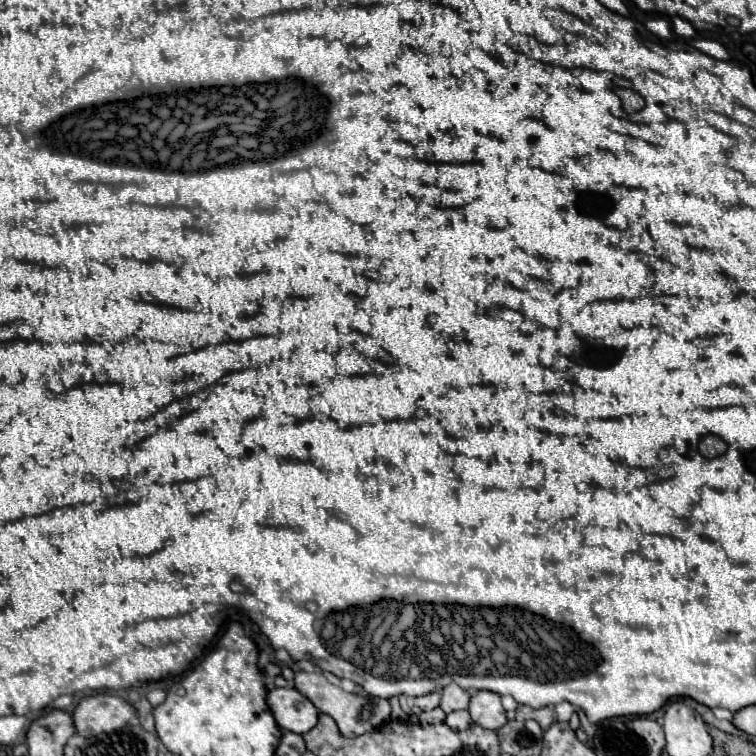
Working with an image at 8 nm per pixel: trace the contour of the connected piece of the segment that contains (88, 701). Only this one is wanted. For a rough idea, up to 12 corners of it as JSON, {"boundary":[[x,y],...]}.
{"boundary":[[99,693],[79,701],[75,731],[95,737],[125,727],[135,707]]}

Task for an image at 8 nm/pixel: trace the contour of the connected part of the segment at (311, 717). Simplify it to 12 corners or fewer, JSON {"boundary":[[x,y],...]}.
{"boundary":[[271,689],[267,705],[281,729],[315,727],[315,705],[295,689]]}

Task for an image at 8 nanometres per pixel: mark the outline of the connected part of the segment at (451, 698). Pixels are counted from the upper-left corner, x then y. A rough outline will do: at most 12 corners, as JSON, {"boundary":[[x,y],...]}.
{"boundary":[[457,683],[443,689],[441,709],[453,713],[469,709],[469,691]]}

